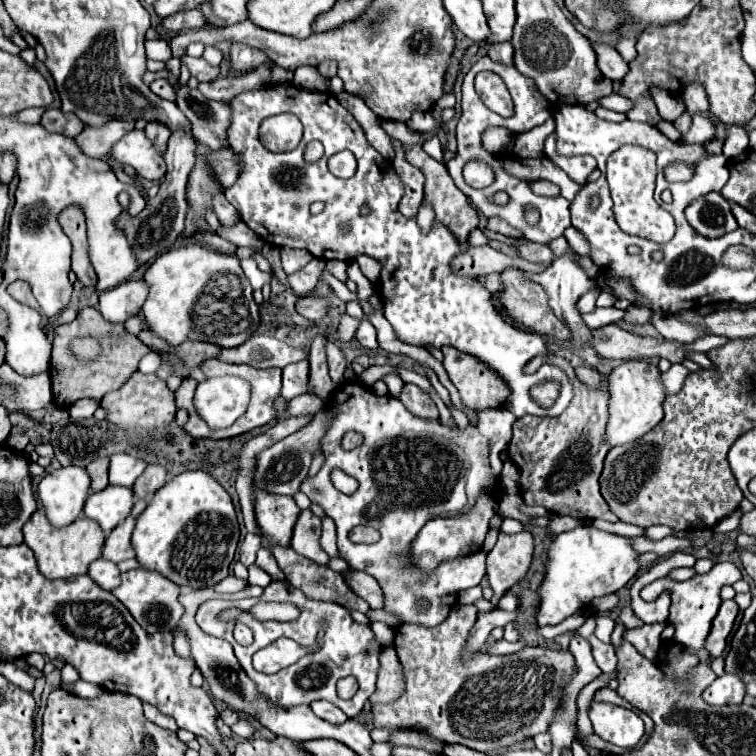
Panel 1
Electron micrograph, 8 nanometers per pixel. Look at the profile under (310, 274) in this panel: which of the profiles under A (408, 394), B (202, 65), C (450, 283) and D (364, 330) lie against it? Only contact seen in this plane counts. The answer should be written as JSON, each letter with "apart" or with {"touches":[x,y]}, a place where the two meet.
{"A":"apart","B":"apart","C":{"touches":[320,258]},"D":"apart"}

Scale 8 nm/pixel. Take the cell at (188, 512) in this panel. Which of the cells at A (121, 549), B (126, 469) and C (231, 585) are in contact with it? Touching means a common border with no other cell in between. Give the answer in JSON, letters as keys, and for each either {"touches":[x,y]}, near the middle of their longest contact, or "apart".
{"A":{"touches":[130,539]},"B":"apart","C":{"touches":[221,579]}}

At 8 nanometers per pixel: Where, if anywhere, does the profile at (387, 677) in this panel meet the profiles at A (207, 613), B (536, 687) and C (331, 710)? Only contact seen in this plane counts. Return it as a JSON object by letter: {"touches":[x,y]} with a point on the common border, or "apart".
{"A":{"touches":[377,674]},"B":{"touches":[404,679]},"C":"apart"}

